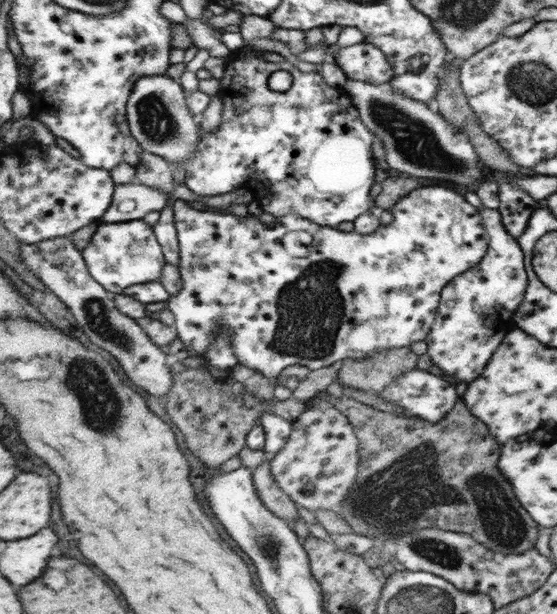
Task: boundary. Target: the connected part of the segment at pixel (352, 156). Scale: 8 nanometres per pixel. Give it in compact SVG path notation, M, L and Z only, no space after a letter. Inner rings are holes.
M238 51L230 52L228 59L226 73L224 73L224 77L219 81L222 87L219 94L225 102L223 121L216 134L212 134L210 137L204 139L200 151L188 163L186 185L189 189L197 195L224 195L224 193L238 189L238 186L246 187L258 195L255 199L260 199L260 201L266 201L268 199L268 203L260 203L260 205L262 207L274 207L274 209L264 209L266 213L272 213L274 217L296 213L296 215L306 217L318 225L328 227L336 227L338 223L344 223L344 221L356 221L356 217L374 211L370 207L370 205L374 205L374 201L370 197L370 187L374 183L374 173L376 173L376 165L374 165L374 157L372 157L372 137L374 135L372 135L366 123L358 117L359 111L356 111L356 107L352 105L348 92L340 91L339 87L336 89L334 87L328 87L328 83L324 81L324 77L320 75L319 71L302 73L302 71L298 71L298 68L295 68L293 65L286 65L286 71L290 72L294 81L292 81L292 87L288 91L278 93L270 89L268 78L270 78L270 75L274 71L284 70L282 64L268 62L262 57L256 57L254 53L244 55L244 53Z

